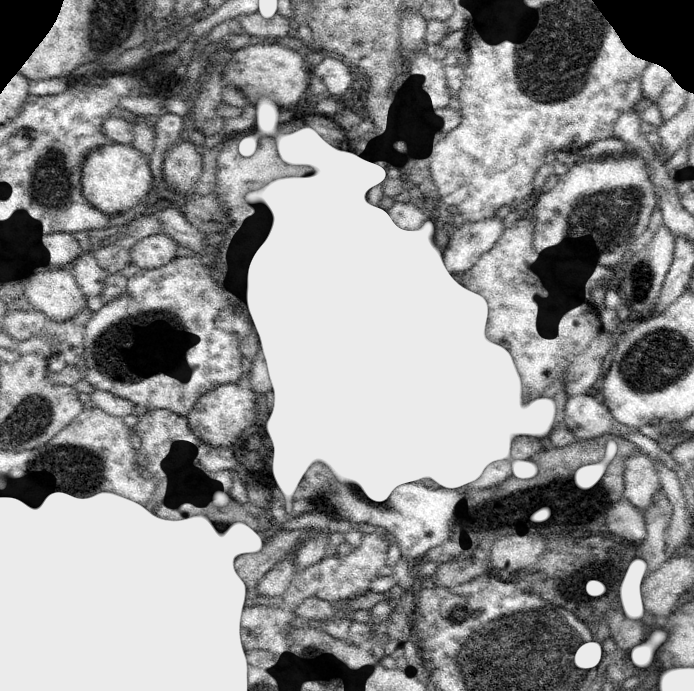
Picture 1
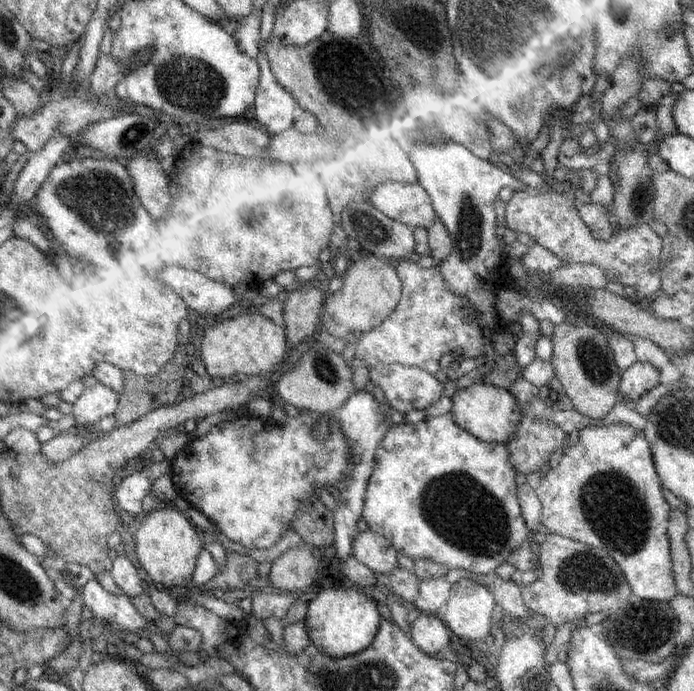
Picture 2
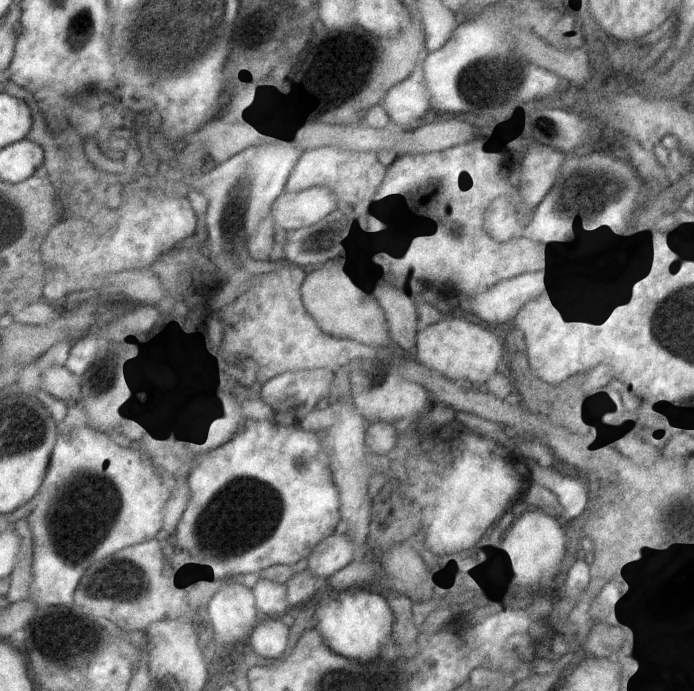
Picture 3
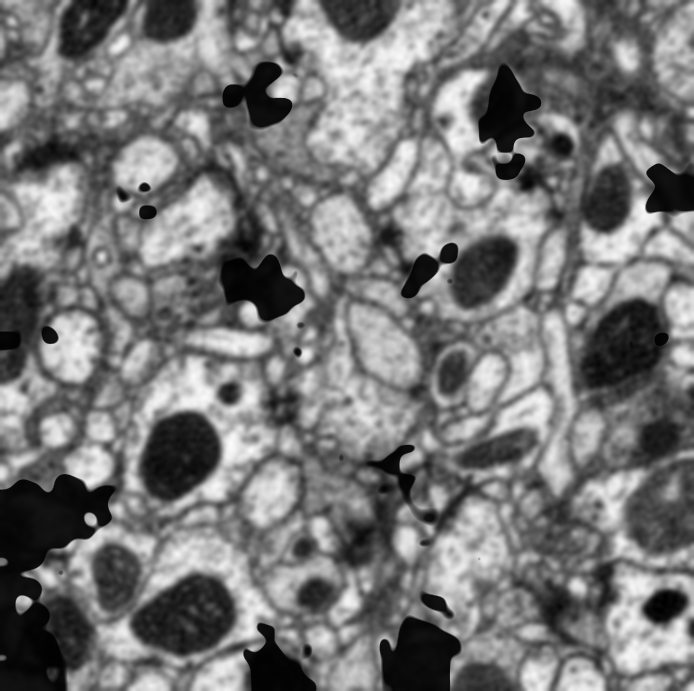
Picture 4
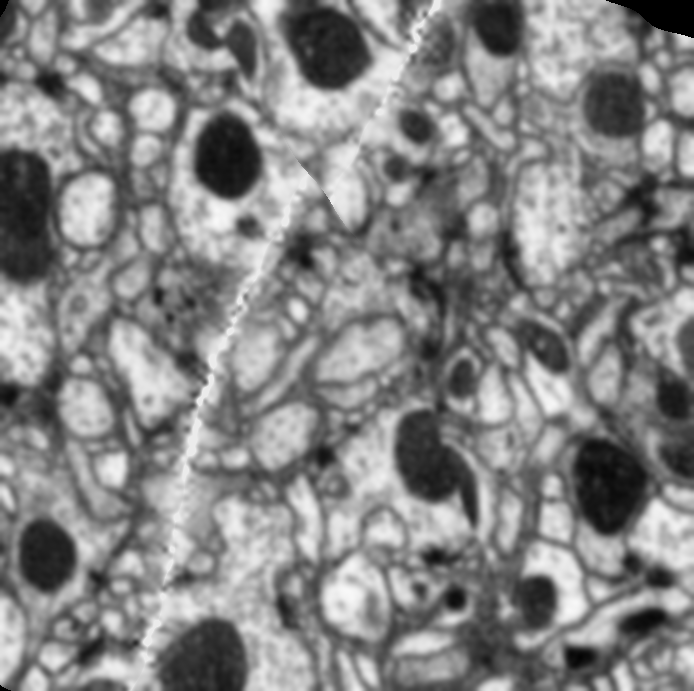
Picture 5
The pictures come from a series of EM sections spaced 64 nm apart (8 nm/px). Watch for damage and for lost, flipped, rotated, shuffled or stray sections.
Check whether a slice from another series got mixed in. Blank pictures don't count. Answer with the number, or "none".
none

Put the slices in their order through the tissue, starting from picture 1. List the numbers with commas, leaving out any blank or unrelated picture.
1, 2, 3, 4, 5

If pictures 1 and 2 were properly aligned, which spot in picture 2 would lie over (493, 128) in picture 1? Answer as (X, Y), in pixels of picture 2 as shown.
(93, 330)

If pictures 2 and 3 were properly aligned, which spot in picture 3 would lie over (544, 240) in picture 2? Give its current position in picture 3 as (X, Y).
(158, 246)

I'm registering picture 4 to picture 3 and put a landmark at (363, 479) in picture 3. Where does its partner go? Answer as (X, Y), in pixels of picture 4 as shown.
(213, 331)

